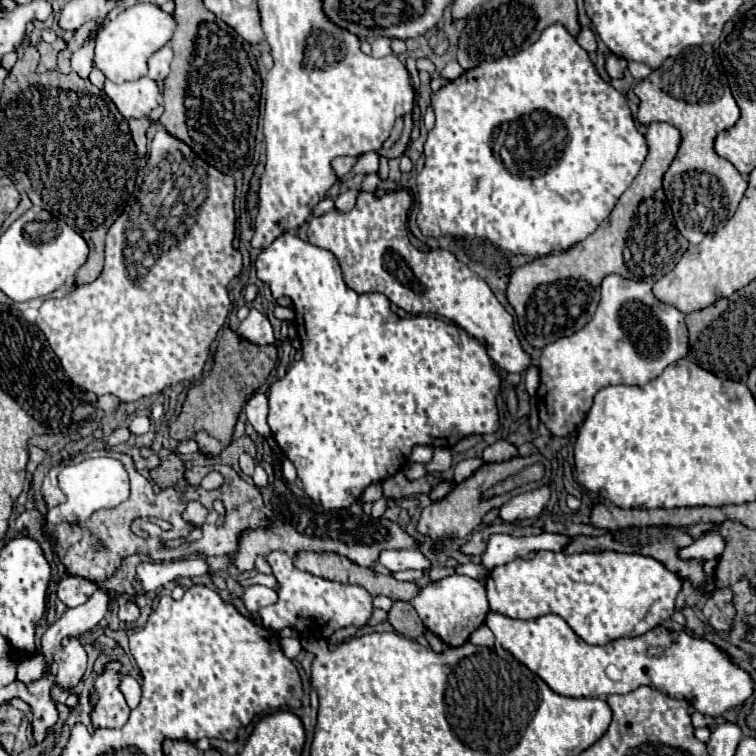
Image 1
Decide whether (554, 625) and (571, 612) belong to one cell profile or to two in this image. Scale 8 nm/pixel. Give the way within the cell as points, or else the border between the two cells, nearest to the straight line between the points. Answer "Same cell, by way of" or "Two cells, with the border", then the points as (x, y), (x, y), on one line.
Two cells, with the border (490, 611), (517, 620), (532, 620), (547, 614), (556, 614), (561, 616), (587, 644), (592, 645), (603, 645), (619, 638), (640, 636), (649, 630)

